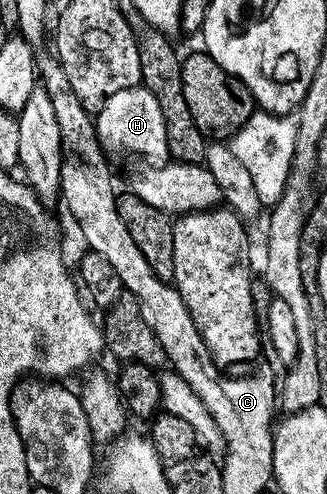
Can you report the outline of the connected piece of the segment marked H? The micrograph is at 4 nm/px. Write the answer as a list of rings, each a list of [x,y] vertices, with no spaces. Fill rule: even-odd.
[[[144,86],[119,90],[119,94],[111,94],[101,111],[95,116],[95,136],[102,140],[109,148],[117,152],[130,152],[133,156],[146,156],[149,162],[165,162],[170,159],[169,147],[167,146],[167,126],[163,122],[163,110],[159,110],[159,102],[151,90]]]

